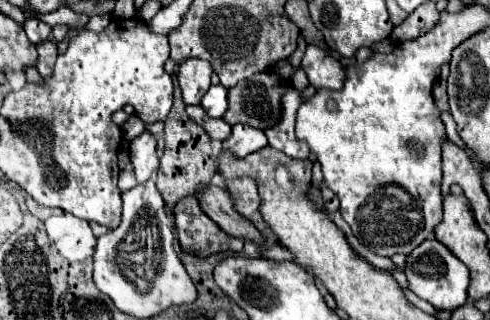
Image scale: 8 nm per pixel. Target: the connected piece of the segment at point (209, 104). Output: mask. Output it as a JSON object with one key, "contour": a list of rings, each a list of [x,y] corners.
{"contour":[[[219,84],[219,86],[211,86],[209,92],[203,96],[201,100],[201,106],[203,110],[211,116],[211,118],[221,118],[229,106],[229,100],[227,100],[227,90]]]}

